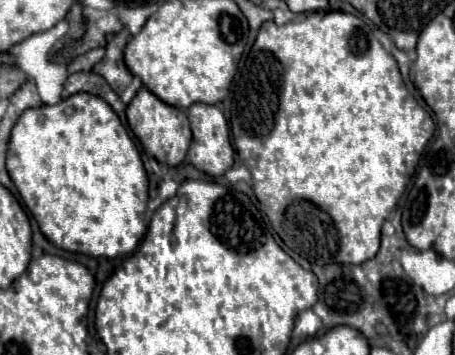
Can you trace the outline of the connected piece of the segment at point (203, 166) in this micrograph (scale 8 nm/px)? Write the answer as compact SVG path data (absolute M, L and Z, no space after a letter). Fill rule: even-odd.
M195 103L187 115L193 131L189 161L207 175L223 175L233 165L233 147L223 113L215 105Z

